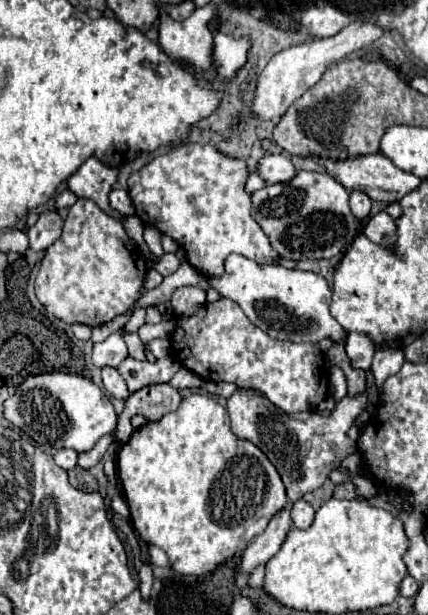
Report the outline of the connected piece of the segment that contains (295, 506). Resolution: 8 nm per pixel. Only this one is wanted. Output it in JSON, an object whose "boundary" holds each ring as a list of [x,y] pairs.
{"boundary":[[[300,499],[296,503],[292,503],[292,509],[290,509],[290,515],[292,515],[292,521],[294,521],[294,527],[298,529],[308,529],[312,519],[314,519],[314,509],[308,501]]]}

